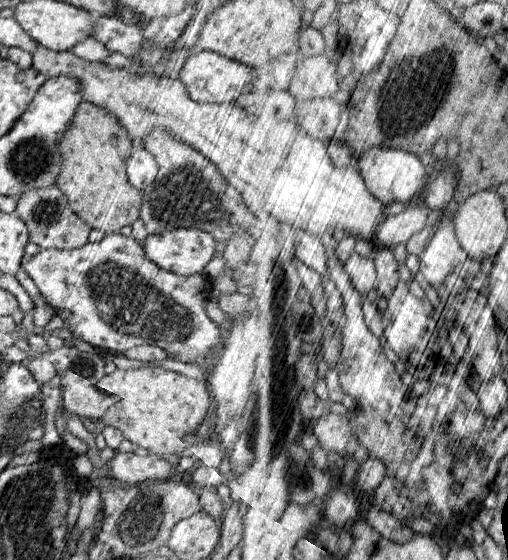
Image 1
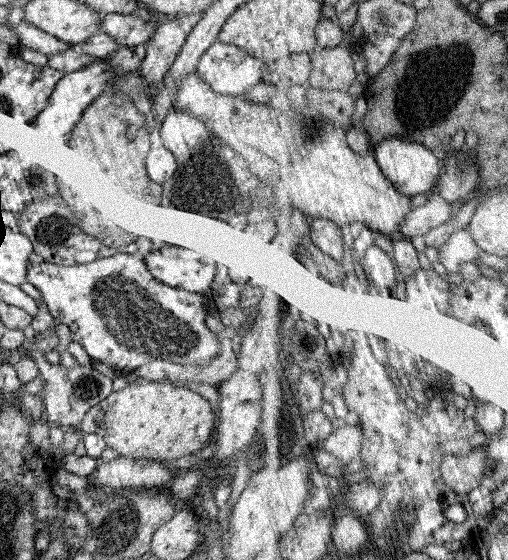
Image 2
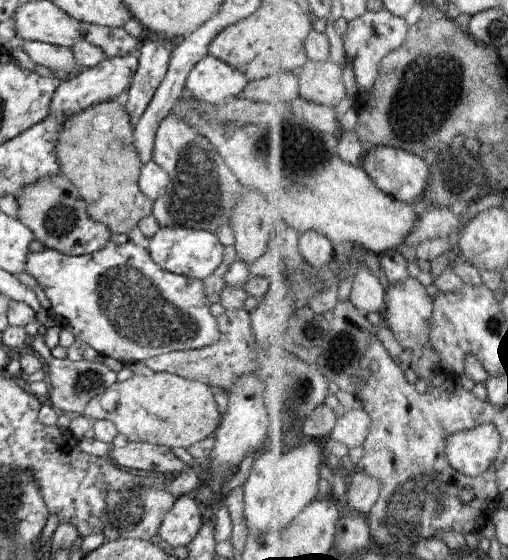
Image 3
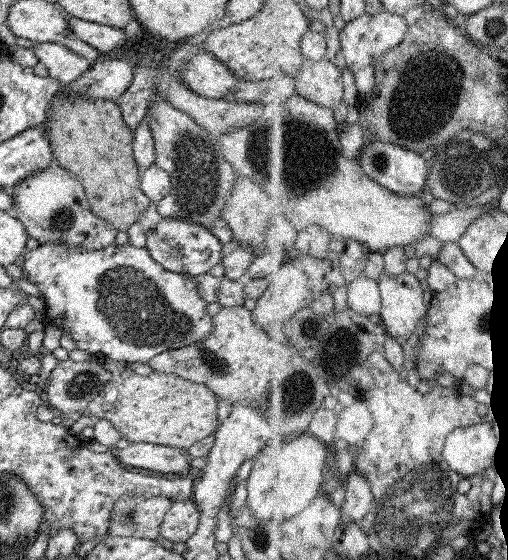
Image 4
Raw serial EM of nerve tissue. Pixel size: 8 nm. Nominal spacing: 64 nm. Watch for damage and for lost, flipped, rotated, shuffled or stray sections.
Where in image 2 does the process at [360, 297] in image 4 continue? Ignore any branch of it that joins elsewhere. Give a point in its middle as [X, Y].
[383, 271]

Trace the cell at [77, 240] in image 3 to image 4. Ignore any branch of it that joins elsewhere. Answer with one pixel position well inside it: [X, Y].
[53, 207]

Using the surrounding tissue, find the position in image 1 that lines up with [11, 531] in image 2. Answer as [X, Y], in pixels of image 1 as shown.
[37, 514]

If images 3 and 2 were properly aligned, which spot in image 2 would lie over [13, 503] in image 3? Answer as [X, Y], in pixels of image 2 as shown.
[0, 528]

